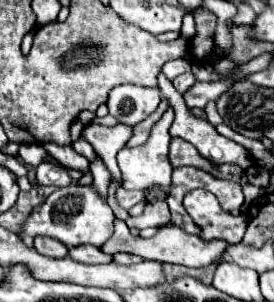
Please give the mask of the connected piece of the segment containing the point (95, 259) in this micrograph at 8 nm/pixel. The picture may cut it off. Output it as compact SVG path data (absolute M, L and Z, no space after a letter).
M77 246L77 248L71 248L69 250L69 256L73 256L73 260L83 262L83 264L103 264L103 262L111 262L111 256L103 254L95 246Z

